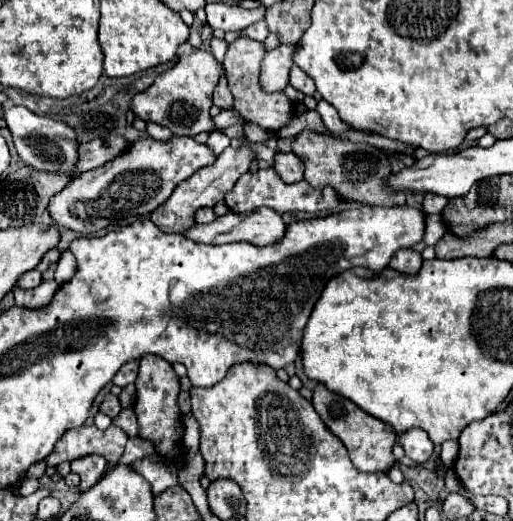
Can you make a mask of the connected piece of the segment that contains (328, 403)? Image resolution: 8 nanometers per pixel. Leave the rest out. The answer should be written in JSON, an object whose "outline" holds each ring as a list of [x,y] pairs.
{"outline":[[[317,383],[317,387],[313,389],[311,403],[313,403],[315,411],[319,413],[319,417],[323,419],[323,423],[329,427],[329,431],[343,441],[343,445],[349,451],[349,457],[351,457],[353,465],[359,471],[365,471],[365,473],[387,473],[393,467],[393,463],[395,463],[393,445],[397,441],[397,435],[395,435],[393,427],[389,427],[387,423],[377,421],[373,415],[361,411],[349,399],[341,399],[337,393],[329,391],[323,383]]]}

